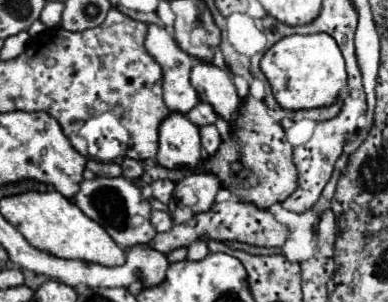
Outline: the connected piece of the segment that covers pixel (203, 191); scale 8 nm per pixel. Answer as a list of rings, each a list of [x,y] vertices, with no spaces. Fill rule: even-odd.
[[[201,172],[201,174],[191,174],[191,176],[185,176],[183,180],[179,180],[179,186],[189,186],[193,188],[193,194],[197,198],[197,202],[191,206],[191,210],[195,214],[199,212],[205,212],[209,210],[209,206],[213,206],[215,202],[215,196],[221,188],[221,182],[215,174],[209,174],[209,172]]]

